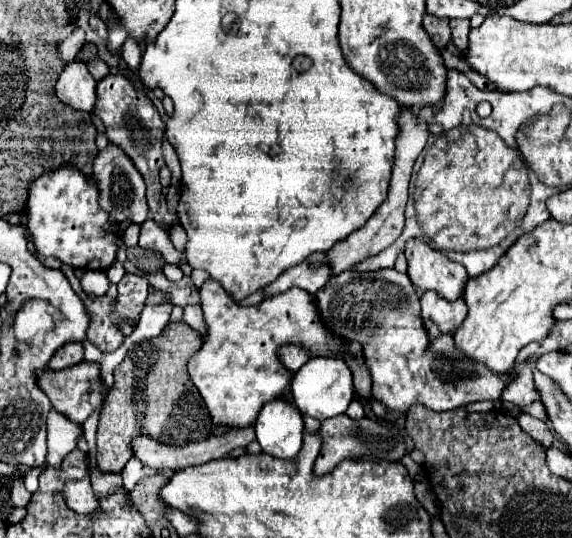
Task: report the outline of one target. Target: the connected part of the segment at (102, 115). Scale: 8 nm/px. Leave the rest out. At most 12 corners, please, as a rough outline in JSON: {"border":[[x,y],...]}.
{"border":[[123,75],[97,81],[91,113],[143,175],[153,219],[167,213],[163,119]]}

